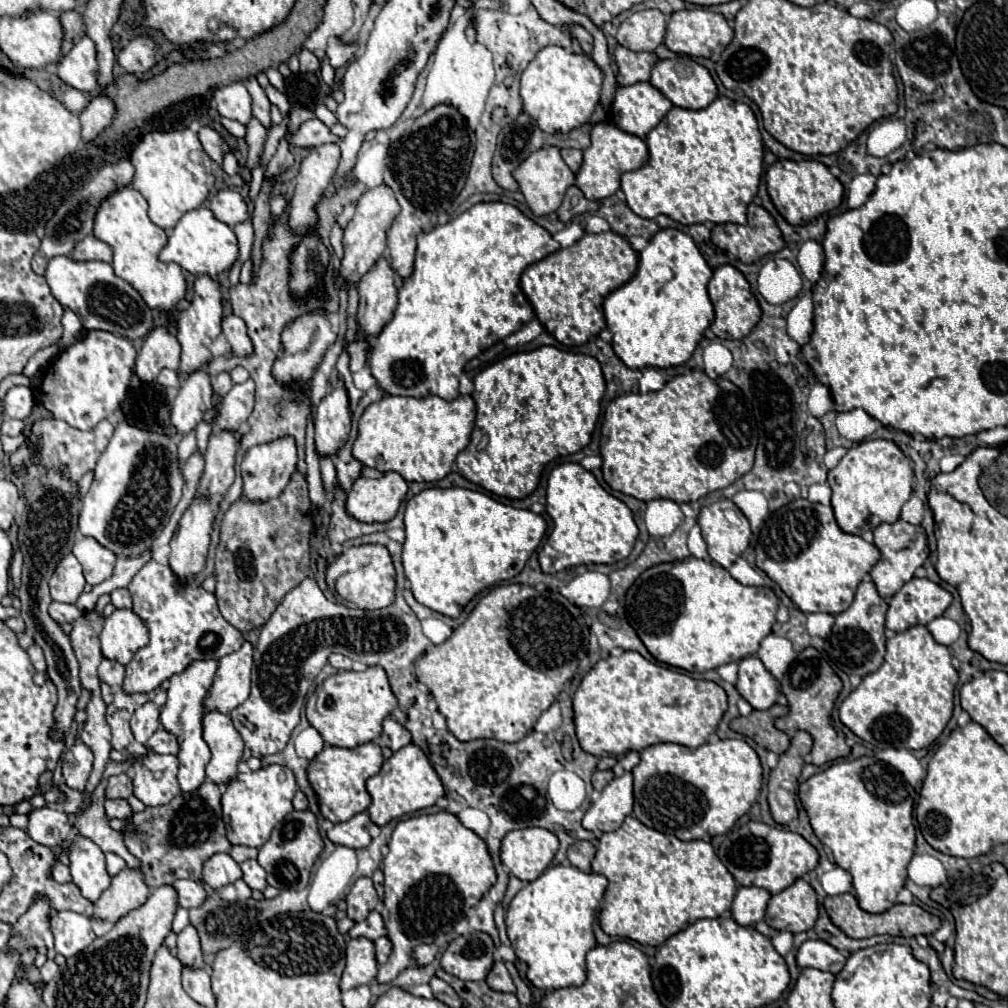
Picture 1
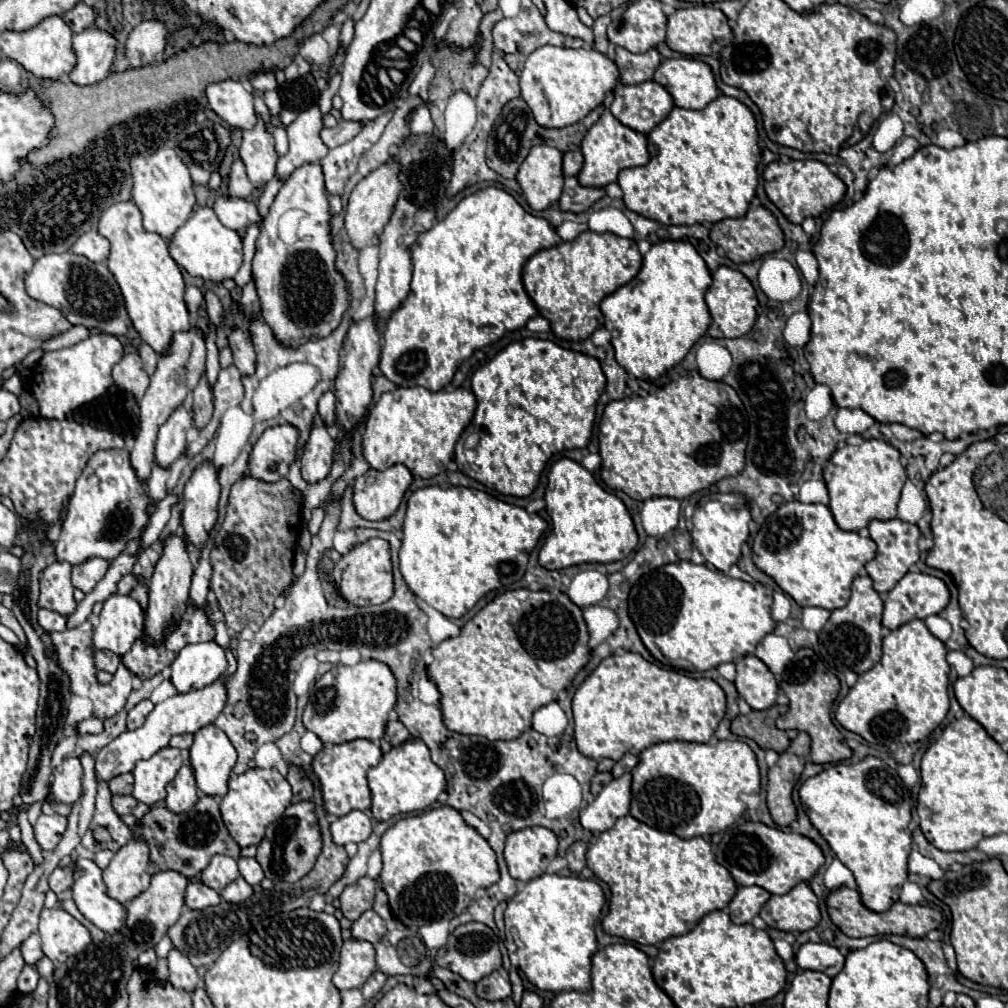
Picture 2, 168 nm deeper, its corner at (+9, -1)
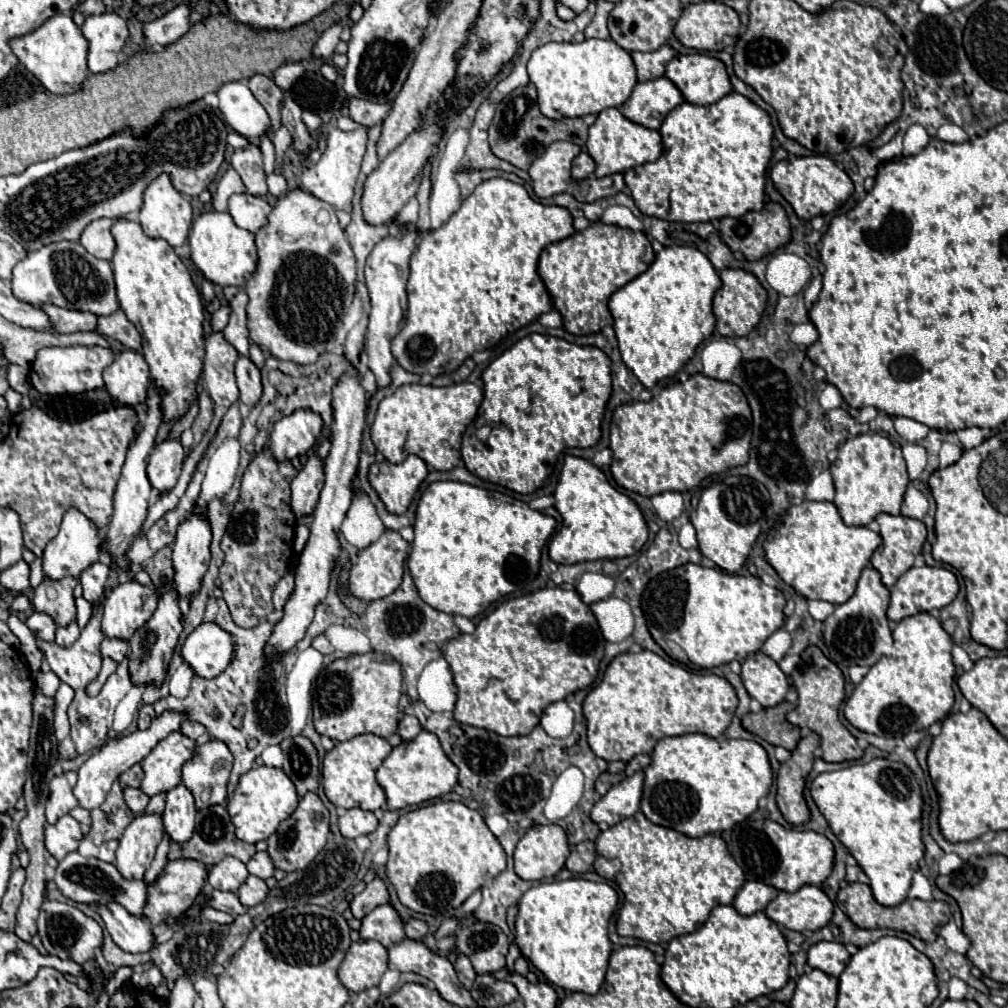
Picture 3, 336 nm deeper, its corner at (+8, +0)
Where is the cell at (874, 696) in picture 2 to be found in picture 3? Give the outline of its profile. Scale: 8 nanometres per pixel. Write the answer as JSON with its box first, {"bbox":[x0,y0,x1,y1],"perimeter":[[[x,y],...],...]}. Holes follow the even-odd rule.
{"bbox":[844,613,954,737],"perimeter":[[[918,613],[898,621],[894,635],[894,649],[870,667],[868,675],[856,685],[852,697],[844,703],[844,717],[860,731],[880,737],[904,737],[910,731],[928,729],[932,723],[942,721],[954,705],[954,675],[952,663],[952,637],[942,629],[942,623],[932,613]]]}

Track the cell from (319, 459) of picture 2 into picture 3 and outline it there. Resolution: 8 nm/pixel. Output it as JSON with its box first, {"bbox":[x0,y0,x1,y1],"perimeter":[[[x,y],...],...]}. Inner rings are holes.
{"bbox":[292,457,324,519],"perimeter":[[[310,457],[302,471],[292,481],[292,511],[296,519],[302,519],[306,515],[312,515],[312,511],[318,505],[318,497],[324,485],[324,469],[322,461],[318,457]]]}

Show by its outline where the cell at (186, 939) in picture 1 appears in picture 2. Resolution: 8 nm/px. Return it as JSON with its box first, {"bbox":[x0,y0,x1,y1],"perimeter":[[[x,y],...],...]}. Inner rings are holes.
{"bbox":[169,948,199,992],"perimeter":[[[171,948],[169,956],[169,982],[175,988],[183,988],[187,992],[193,992],[199,984],[197,968],[189,962],[189,958],[183,952],[177,952],[177,948]]]}

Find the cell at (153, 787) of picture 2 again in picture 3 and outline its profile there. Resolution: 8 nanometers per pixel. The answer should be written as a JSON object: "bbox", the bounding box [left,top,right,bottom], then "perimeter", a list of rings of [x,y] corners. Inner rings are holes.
{"bbox":[140,731,196,797],"perimeter":[[[172,731],[142,759],[144,779],[140,789],[148,797],[174,789],[180,783],[180,769],[194,755],[194,749],[196,741],[182,731]]]}

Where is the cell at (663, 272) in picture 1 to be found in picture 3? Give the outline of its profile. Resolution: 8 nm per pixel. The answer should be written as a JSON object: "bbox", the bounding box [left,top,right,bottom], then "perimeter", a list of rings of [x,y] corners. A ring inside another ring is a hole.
{"bbox":[608,245,722,389],"perimeter":[[[674,245],[656,253],[654,263],[642,275],[610,297],[608,307],[614,317],[622,361],[646,389],[674,375],[694,357],[696,347],[712,335],[716,325],[712,297],[720,287],[722,281],[702,251]]]}

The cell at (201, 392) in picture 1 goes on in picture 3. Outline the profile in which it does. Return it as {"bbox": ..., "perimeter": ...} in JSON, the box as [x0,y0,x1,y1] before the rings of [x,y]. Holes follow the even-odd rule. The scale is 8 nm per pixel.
{"bbox":[146,441,186,495],"perimeter":[[[164,441],[156,445],[148,457],[148,467],[146,467],[150,485],[158,489],[162,495],[166,495],[178,481],[184,457],[186,453],[180,441]]]}

